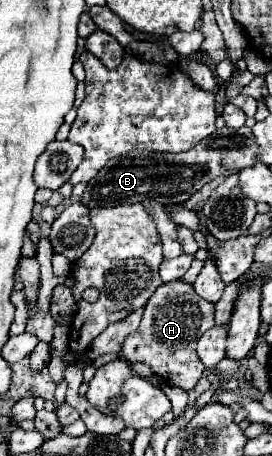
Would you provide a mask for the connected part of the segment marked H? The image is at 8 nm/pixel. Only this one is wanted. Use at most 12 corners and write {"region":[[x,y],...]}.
{"region":[[185,279],[145,305],[123,357],[185,391],[205,365],[213,303]]}

